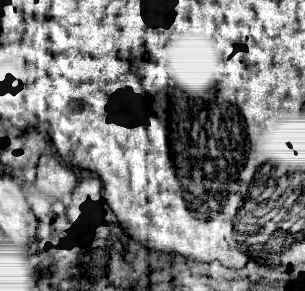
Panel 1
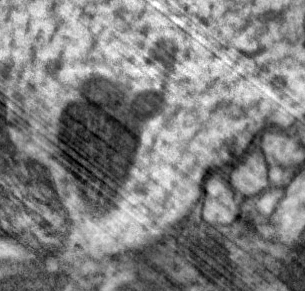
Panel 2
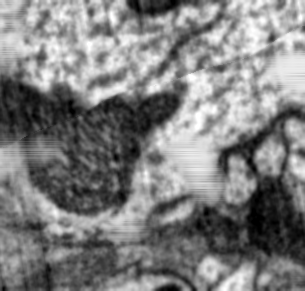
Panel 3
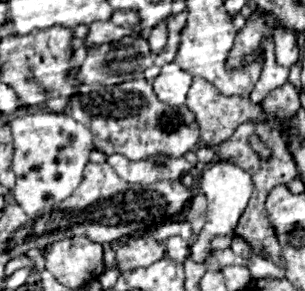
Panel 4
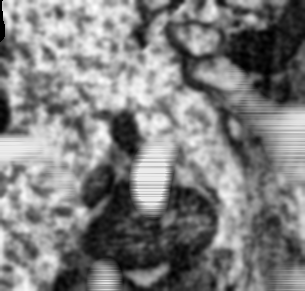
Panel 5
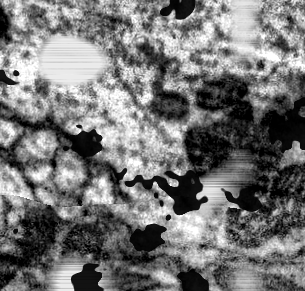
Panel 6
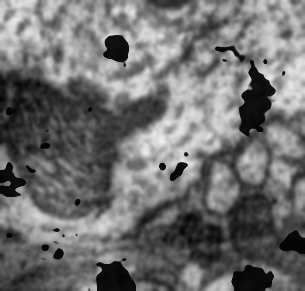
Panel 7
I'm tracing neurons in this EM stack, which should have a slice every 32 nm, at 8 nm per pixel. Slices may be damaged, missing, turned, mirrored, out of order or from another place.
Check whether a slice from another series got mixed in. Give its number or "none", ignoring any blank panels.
4

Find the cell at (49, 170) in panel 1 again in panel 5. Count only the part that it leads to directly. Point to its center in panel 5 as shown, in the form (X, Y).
(198, 41)

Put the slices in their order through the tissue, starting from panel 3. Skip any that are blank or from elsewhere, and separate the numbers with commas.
3, 7, 5, 6, 2, 1

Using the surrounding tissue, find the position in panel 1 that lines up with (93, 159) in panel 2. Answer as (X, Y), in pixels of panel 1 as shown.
(211, 159)

